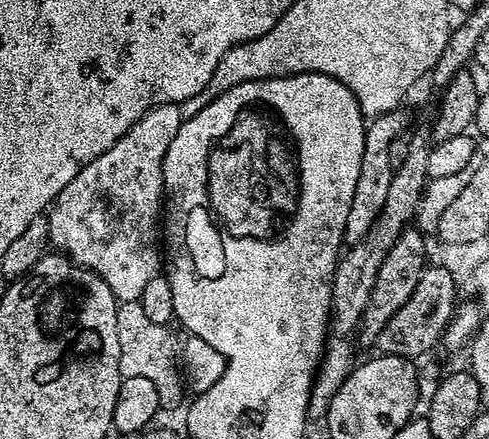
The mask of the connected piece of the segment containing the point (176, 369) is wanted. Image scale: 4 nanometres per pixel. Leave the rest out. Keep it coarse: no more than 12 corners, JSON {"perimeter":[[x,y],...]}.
{"perimeter":[[137,302],[116,312],[123,378],[156,384],[163,411],[182,402],[180,346]]}

